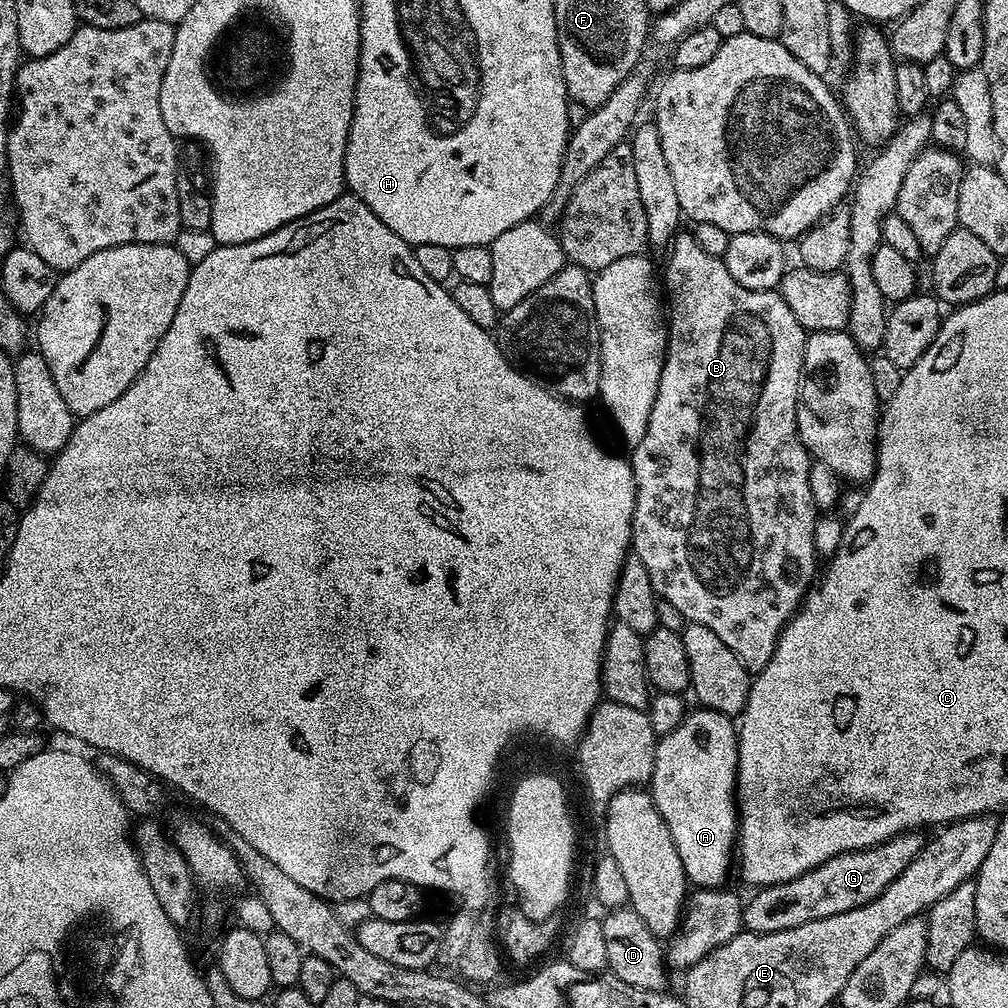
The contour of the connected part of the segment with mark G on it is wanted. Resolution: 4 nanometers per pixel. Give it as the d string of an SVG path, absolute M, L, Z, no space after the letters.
M916 830L904 832L875 848L859 848L838 854L790 882L757 887L753 891L756 893L747 897L744 904L744 928L758 934L770 934L818 918L834 918L834 914L846 914L846 910L866 906L866 902L878 898L878 894L882 894L882 890L886 890L886 886L890 886L890 882L894 882L910 862L914 862L926 843L925 837L920 836L923 835Z

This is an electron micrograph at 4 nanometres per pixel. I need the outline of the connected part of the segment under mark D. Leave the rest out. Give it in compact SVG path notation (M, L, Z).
M631 907L613 908L607 913L608 917L600 920L602 935L606 937L606 958L608 959L607 971L626 982L630 987L650 990L651 992L665 991L669 986L669 965L666 963L666 952L652 931L638 918Z

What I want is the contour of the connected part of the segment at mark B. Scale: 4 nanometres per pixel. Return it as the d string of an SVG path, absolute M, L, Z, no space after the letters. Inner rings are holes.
M684 230L673 237L668 254L668 265L662 268L662 288L666 293L668 353L664 355L662 378L658 382L658 394L654 398L654 406L650 410L650 418L646 422L646 434L642 434L642 442L634 445L631 449L632 456L630 455L632 473L634 474L634 482L636 483L636 505L634 506L634 514L632 515L631 551L640 559L642 566L646 566L646 574L650 574L650 582L654 586L654 590L659 599L670 602L670 606L676 607L677 610L682 610L682 614L687 623L710 626L710 630L714 630L714 634L718 634L718 638L722 638L722 642L726 642L726 646L730 646L730 650L734 650L736 657L748 667L749 673L755 674L764 669L766 662L770 662L770 658L776 649L776 643L780 637L781 630L788 625L788 621L792 619L796 609L804 603L804 597L808 595L818 576L818 568L816 572L818 557L814 550L814 526L818 519L818 509L814 498L810 494L810 470L812 469L813 461L810 459L807 450L802 446L800 435L796 429L796 403L800 397L800 371L804 365L804 341L806 339L806 333L804 327L794 318L790 306L786 306L786 302L780 296L779 291L763 292L762 290L746 290L746 286L738 286L738 282L734 282L734 278L730 278L730 270L726 270L723 259L714 254L706 254L706 250L702 250L702 246L696 244L696 239L692 236L691 231Z

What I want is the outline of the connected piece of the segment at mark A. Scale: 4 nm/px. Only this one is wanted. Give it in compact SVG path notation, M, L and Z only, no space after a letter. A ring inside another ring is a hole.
M700 706L689 711L684 721L670 734L659 737L656 741L654 774L650 781L652 801L656 804L658 814L674 838L674 850L682 858L682 870L688 875L689 885L697 889L719 888L725 882L728 871L734 868L734 847L738 834L738 813L736 810L736 767L738 758L738 728L733 717L718 710Z

